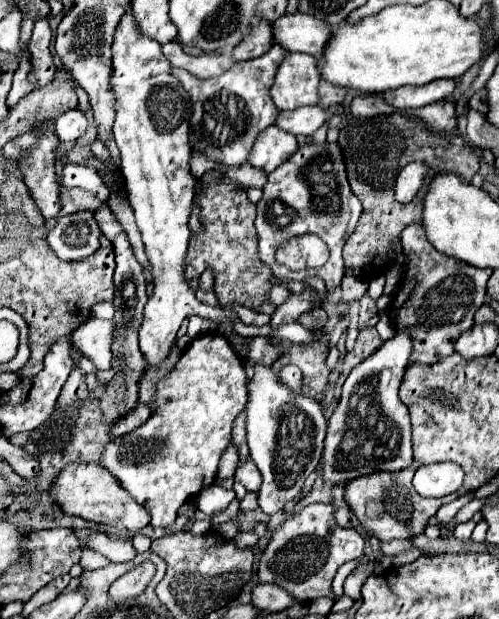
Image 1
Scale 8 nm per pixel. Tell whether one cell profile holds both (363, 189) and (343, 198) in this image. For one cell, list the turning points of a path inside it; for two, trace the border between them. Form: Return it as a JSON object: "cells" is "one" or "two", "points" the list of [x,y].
{"cells":"two","points":[[342,156],[351,192],[357,196],[363,207],[363,213],[359,218],[357,227],[349,238]]}

